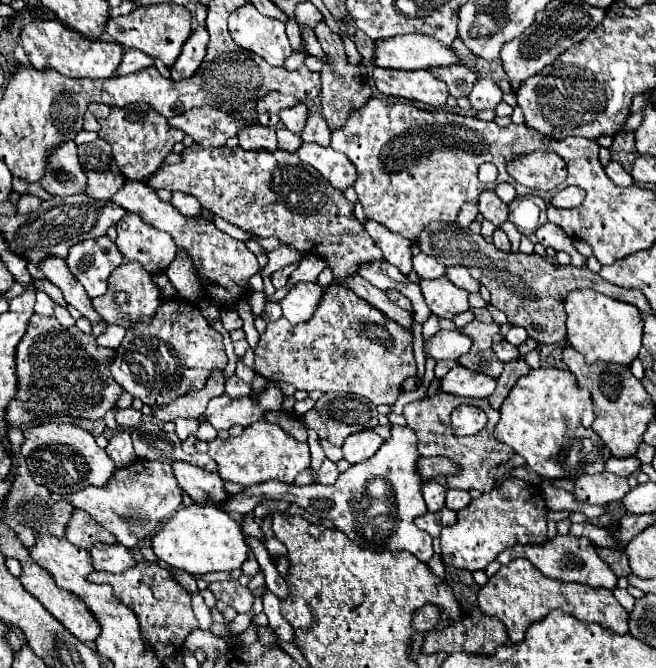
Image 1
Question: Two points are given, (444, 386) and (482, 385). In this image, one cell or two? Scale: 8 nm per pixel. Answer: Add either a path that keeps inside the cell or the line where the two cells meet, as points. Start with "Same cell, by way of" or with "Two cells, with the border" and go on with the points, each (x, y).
Same cell, by way of (465, 390)

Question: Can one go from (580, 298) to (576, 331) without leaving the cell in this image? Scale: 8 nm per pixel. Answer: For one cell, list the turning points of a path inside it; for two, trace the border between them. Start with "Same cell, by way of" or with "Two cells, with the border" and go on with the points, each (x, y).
Same cell, by way of (581, 329)

